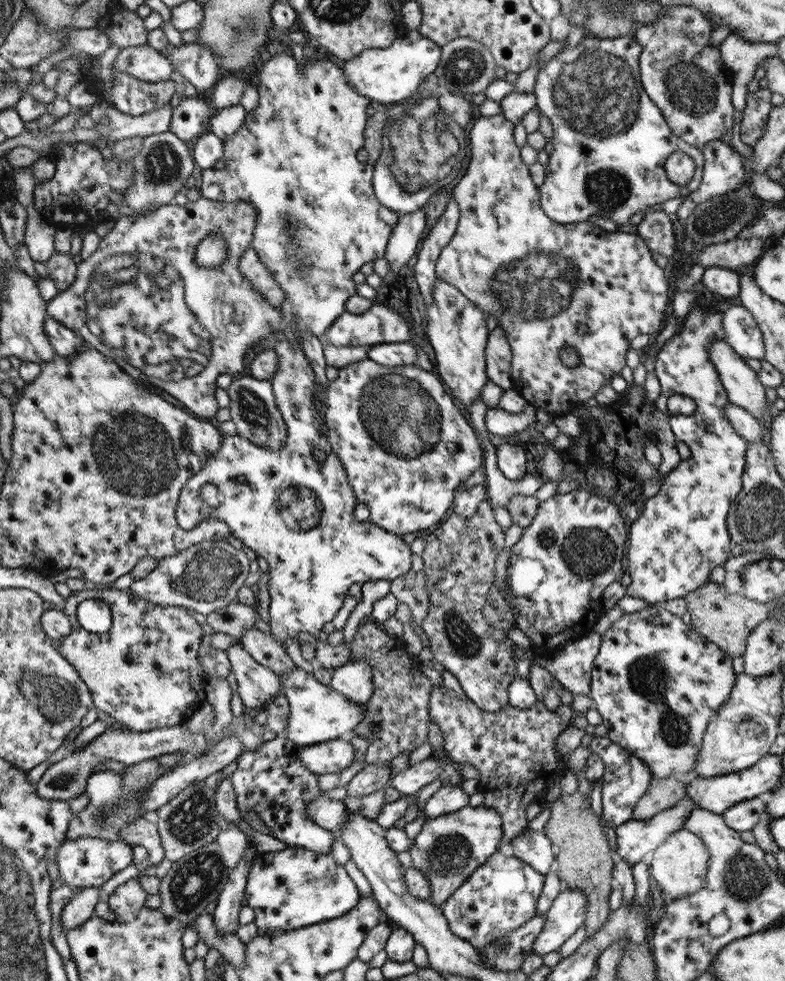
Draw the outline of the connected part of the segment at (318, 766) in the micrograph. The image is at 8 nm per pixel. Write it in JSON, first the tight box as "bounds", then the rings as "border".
{"bounds":[298,738,354,775],"border":[[[348,738],[334,739],[302,747],[298,758],[312,774],[323,775],[344,769],[354,764],[354,748]]]}

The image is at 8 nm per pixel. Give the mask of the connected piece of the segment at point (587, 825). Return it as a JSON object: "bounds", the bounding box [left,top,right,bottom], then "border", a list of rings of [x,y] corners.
{"bounds":[544,790,615,941],"border":[[[579,790],[574,794],[560,795],[550,807],[551,814],[544,833],[556,849],[557,876],[567,885],[567,889],[579,891],[585,896],[587,910],[583,927],[586,929],[585,941],[591,940],[598,930],[607,926],[611,914],[609,896],[615,887],[612,875],[615,863],[611,846],[604,835],[601,816],[594,812],[588,796]]]}

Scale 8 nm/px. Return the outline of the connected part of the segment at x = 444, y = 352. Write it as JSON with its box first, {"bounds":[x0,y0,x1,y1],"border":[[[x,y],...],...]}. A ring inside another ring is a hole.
{"bounds":[427,279,489,407],"border":[[[436,279],[432,287],[432,303],[427,313],[427,336],[436,356],[436,368],[448,391],[458,403],[470,407],[481,401],[482,388],[489,378],[486,372],[485,348],[489,336],[485,313],[474,306],[462,292],[444,279]]]}

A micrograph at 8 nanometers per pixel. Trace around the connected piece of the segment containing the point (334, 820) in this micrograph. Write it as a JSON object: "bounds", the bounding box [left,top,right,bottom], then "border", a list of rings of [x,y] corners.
{"bounds":[306,791,348,834],"border":[[[322,791],[316,799],[308,803],[306,814],[314,824],[337,834],[348,817],[348,808],[343,801],[332,800],[327,791]]]}

